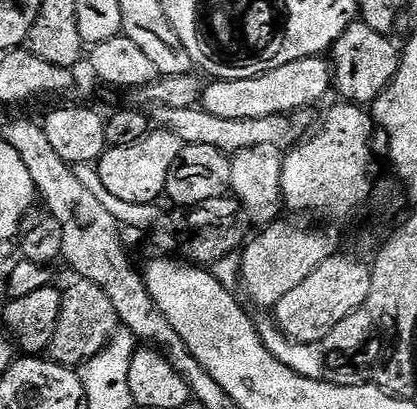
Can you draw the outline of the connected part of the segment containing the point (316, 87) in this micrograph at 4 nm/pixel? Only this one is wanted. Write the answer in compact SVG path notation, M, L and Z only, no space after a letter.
M321 56L299 58L299 62L287 62L270 72L259 74L246 80L213 80L201 89L200 107L215 118L269 118L271 116L287 116L300 113L301 108L309 108L317 104L328 92L331 92L333 74L328 59Z

